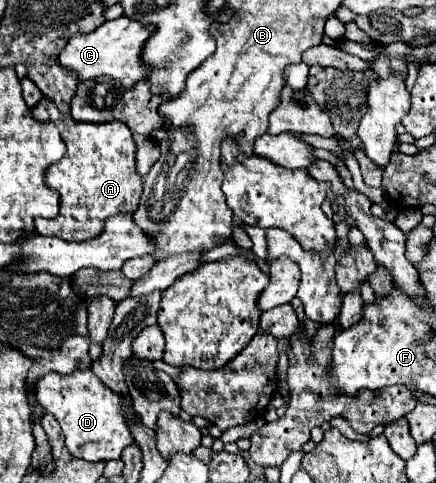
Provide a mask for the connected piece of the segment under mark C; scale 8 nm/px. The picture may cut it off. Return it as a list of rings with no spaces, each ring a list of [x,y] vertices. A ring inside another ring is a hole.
[[[119,17],[115,21],[105,21],[91,33],[75,33],[59,53],[59,63],[77,73],[79,81],[89,81],[101,75],[107,75],[119,81],[123,87],[131,87],[147,75],[145,67],[139,67],[139,51],[143,43],[151,35],[151,27],[143,23],[135,23],[127,17]]]

